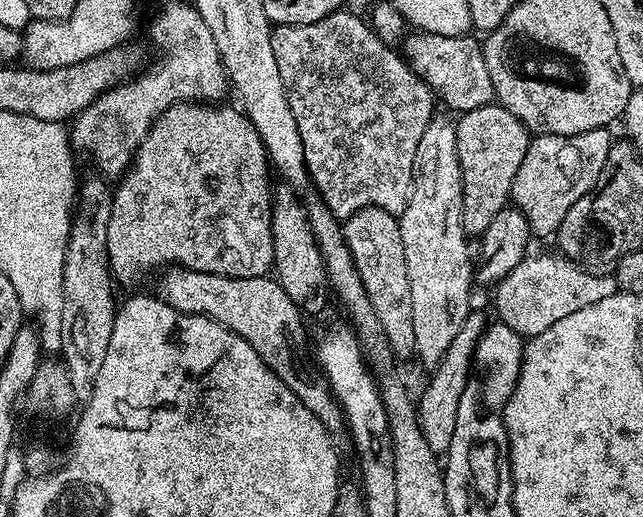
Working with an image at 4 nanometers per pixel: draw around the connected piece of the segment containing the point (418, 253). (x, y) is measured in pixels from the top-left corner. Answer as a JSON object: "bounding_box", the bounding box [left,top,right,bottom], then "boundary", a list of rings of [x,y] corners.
{"bounding_box":[399,115,474,370],"boundary":[[[437,115],[426,126],[426,134],[418,141],[418,154],[414,158],[414,170],[412,171],[412,192],[408,195],[406,210],[399,213],[400,233],[402,234],[402,250],[406,250],[406,274],[410,274],[410,298],[412,299],[412,313],[414,314],[414,342],[416,343],[415,359],[421,360],[428,370],[435,369],[440,359],[446,354],[450,342],[454,342],[454,334],[462,330],[462,322],[466,322],[470,311],[470,290],[474,286],[474,252],[468,249],[470,237],[462,226],[462,166],[458,162],[458,138],[456,137],[456,125],[450,119]]]}

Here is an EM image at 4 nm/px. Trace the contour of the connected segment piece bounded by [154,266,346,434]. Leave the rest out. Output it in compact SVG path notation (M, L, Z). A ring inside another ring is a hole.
M168 266L163 269L160 281L154 289L155 295L162 302L174 306L174 310L209 316L214 322L226 326L234 334L238 334L250 346L254 346L254 354L266 362L266 366L283 382L293 394L300 399L302 406L322 422L329 433L344 432L344 414L336 403L332 389L328 387L323 375L312 373L312 368L304 364L304 320L301 305L295 304L282 290L282 286L271 275L254 278L230 278L222 274L206 274Z

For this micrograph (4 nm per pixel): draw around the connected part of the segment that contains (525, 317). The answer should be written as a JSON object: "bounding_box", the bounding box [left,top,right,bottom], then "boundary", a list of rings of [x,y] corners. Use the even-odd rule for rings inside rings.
{"bounding_box":[495,252,618,338],"boundary":[[[544,252],[541,256],[525,256],[522,262],[518,262],[518,266],[514,266],[514,270],[510,270],[510,274],[506,274],[506,278],[495,285],[495,319],[510,326],[510,330],[514,330],[521,338],[542,334],[542,330],[550,330],[554,322],[575,314],[585,306],[594,306],[602,302],[602,298],[610,298],[618,290],[615,275],[599,276],[587,272],[574,261],[552,252]]]}

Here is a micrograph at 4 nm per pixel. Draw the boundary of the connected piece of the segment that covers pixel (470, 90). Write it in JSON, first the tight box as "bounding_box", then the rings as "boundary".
{"bounding_box":[402,30,496,114],"boundary":[[[412,30],[402,41],[402,55],[408,64],[427,82],[435,99],[442,100],[456,114],[478,110],[478,106],[493,103],[496,91],[490,82],[490,70],[486,70],[486,58],[481,41],[475,35],[443,36]]]}

